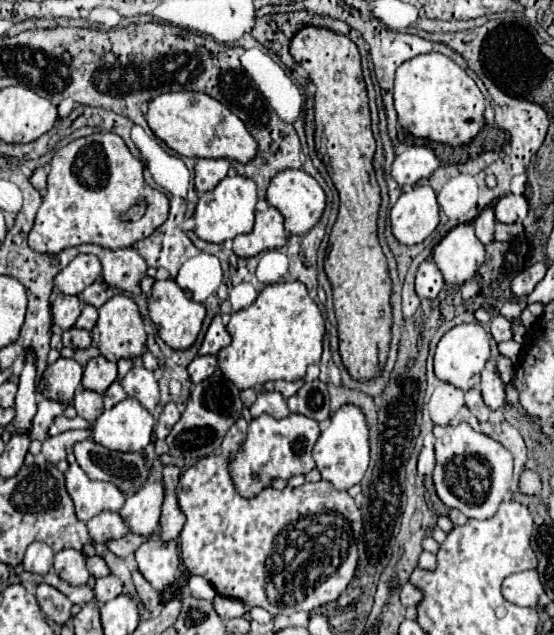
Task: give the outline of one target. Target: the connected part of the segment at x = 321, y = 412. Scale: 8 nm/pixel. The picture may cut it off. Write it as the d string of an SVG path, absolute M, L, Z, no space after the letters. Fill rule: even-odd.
M320 380L306 382L292 398L288 398L290 412L308 416L308 418L318 420L318 422L330 418L328 404L330 404L330 396L328 396L326 384Z

